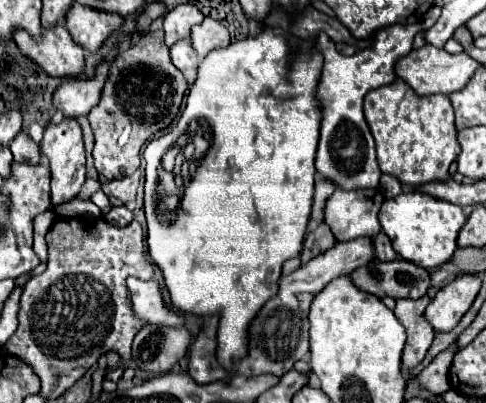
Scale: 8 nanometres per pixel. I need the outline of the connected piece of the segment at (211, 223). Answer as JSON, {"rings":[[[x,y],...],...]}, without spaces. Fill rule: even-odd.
{"rings":[[[259,31],[255,37],[247,37],[243,41],[231,43],[231,47],[227,49],[213,49],[199,65],[199,73],[197,73],[197,81],[193,83],[189,97],[187,97],[187,107],[183,109],[183,115],[169,125],[167,133],[161,137],[155,137],[147,143],[145,151],[143,151],[143,161],[147,163],[145,167],[145,217],[147,217],[147,245],[149,245],[149,257],[153,259],[153,263],[159,267],[169,297],[171,297],[171,305],[187,315],[197,315],[197,317],[211,317],[211,315],[219,315],[219,327],[217,327],[217,361],[219,365],[229,373],[231,365],[237,363],[235,357],[245,357],[249,351],[249,325],[251,321],[257,317],[257,313],[261,311],[261,307],[277,295],[277,285],[279,285],[279,277],[281,277],[281,267],[287,259],[299,257],[303,251],[303,241],[305,241],[305,233],[307,233],[307,221],[311,217],[311,205],[313,205],[313,177],[315,177],[315,149],[317,149],[317,141],[319,141],[319,121],[321,115],[317,115],[317,103],[313,103],[313,87],[317,87],[317,71],[321,71],[321,55],[317,55],[315,51],[309,51],[307,55],[303,55],[301,51],[295,51],[295,61],[289,67],[289,53],[291,47],[287,43],[287,39],[283,39],[281,35],[275,35],[273,31]],[[195,119],[205,119],[211,125],[213,137],[211,137],[211,145],[205,153],[205,157],[201,159],[197,173],[193,173],[193,179],[189,179],[189,183],[185,185],[185,193],[181,199],[181,205],[177,209],[175,219],[171,221],[171,225],[161,225],[159,217],[157,217],[157,199],[155,196],[155,185],[157,185],[157,167],[161,163],[163,153],[173,147],[173,143],[189,129],[189,123]]]}

